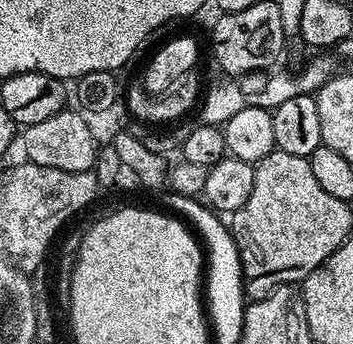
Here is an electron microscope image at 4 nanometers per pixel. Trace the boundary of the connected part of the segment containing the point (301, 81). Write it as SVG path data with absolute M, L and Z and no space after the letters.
M315 58L312 62L305 63L300 68L299 74L290 74L287 70L278 70L276 69L274 73L267 76L272 76L272 78L267 78L264 82L259 82L252 88L251 98L247 98L246 88L239 83L242 81L236 80L231 76L224 77L222 79L224 82L213 83L208 90L206 87L205 97L197 110L197 115L199 114L198 121L204 126L218 126L222 128L232 116L237 112L241 112L241 108L249 105L249 102L252 106L260 106L272 111L276 106L285 104L285 100L293 100L293 96L301 96L302 94L314 95L337 73L337 67L335 67L335 62L331 58Z

